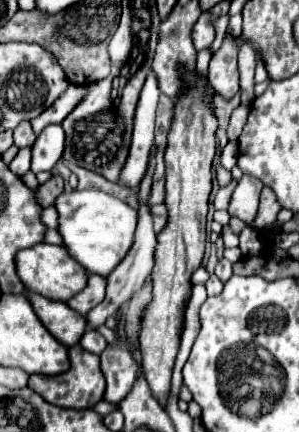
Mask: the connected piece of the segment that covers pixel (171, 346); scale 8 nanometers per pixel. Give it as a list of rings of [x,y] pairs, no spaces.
[[[179,65],[183,89],[173,107],[173,121],[167,133],[165,149],[165,205],[169,211],[165,229],[157,235],[155,267],[151,271],[153,299],[141,315],[141,365],[153,397],[167,407],[171,393],[171,371],[181,345],[181,329],[185,307],[191,299],[191,275],[201,267],[205,255],[205,223],[213,179],[213,159],[217,153],[217,117],[213,97],[207,101],[209,81],[199,71],[189,71]]]

